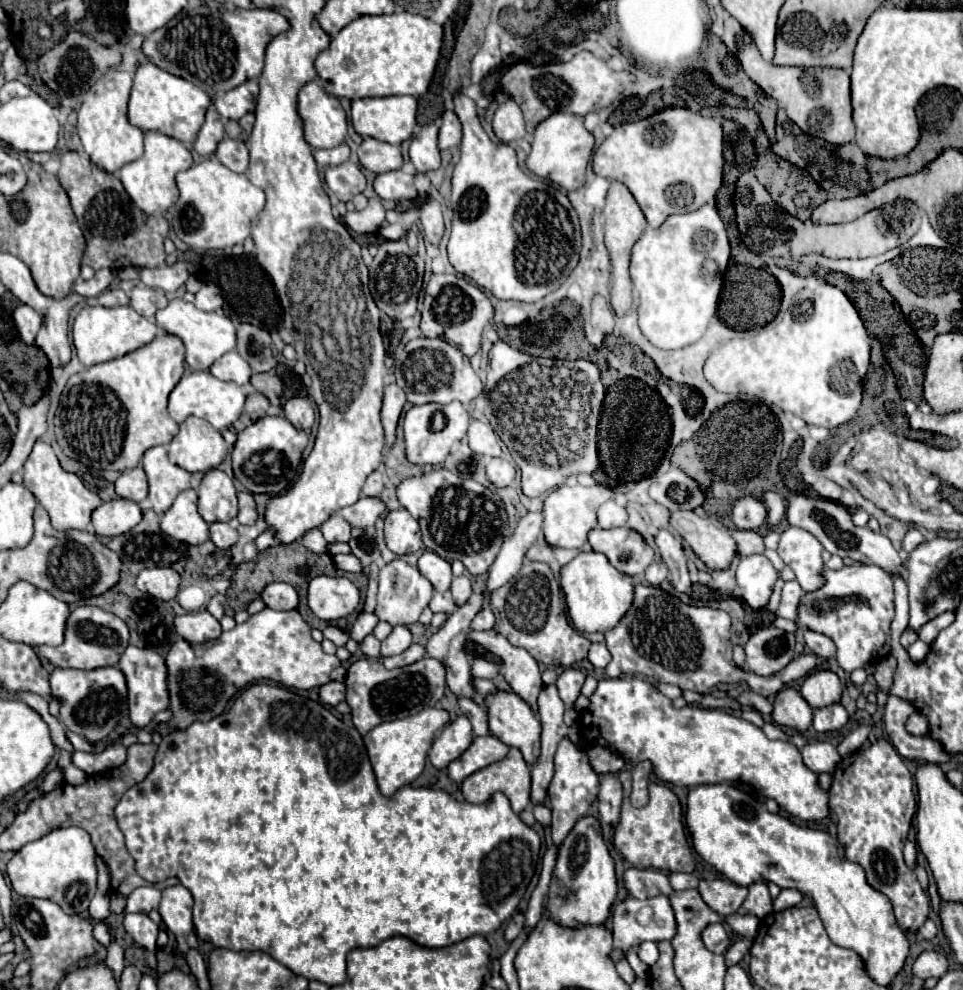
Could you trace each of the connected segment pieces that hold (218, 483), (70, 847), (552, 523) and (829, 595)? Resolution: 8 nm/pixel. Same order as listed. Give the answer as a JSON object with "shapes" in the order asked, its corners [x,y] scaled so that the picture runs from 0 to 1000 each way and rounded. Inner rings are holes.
{"shapes":[[[[219,474],[211,480],[205,500],[207,518],[215,528],[240,526],[246,520],[244,490],[229,474]]],[[[84,835],[57,837],[55,841],[28,852],[20,858],[7,872],[7,884],[11,888],[13,900],[22,906],[51,908],[59,912],[67,922],[88,922],[92,910],[101,900],[101,876],[99,876],[99,856],[92,841]]],[[[583,490],[564,508],[564,538],[572,553],[603,555],[610,548],[610,538],[620,532],[620,514],[624,508],[637,502],[637,496],[626,490],[605,492],[605,490]]],[[[888,569],[871,577],[857,575],[857,591],[834,601],[828,629],[863,643],[869,654],[869,670],[884,680],[898,670],[915,668],[923,662],[927,623],[929,611],[925,581],[911,571]]]]}

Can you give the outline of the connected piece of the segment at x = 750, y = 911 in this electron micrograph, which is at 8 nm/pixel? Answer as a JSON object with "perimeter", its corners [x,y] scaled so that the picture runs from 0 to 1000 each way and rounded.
{"perimeter":[[[786,890],[786,892],[778,894],[778,904],[776,904],[774,912],[769,914],[767,922],[769,924],[784,924],[784,926],[792,928],[801,920],[803,920],[803,914],[801,914],[801,904],[799,904],[796,892]]]}

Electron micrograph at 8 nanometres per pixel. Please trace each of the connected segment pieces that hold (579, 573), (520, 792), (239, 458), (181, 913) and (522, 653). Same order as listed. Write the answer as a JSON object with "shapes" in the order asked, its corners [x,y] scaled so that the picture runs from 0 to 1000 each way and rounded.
{"shapes":[[[[603,557],[595,567],[585,571],[580,577],[580,591],[587,601],[587,611],[591,615],[595,633],[601,639],[628,639],[630,635],[637,635],[637,631],[641,631],[657,609],[657,585],[649,583],[649,579],[641,579],[628,561],[618,557]]],[[[531,755],[524,767],[493,779],[479,791],[479,801],[487,811],[504,811],[514,799],[522,799],[535,821],[541,821],[549,809],[549,773],[539,757]]],[[[273,421],[246,439],[246,447],[242,454],[242,478],[252,488],[252,492],[259,494],[259,498],[248,498],[246,526],[250,530],[265,530],[267,526],[267,514],[261,498],[277,498],[283,502],[294,500],[304,490],[319,445],[321,439],[306,433],[296,421]]],[[[190,894],[173,896],[169,900],[169,908],[165,914],[165,924],[173,936],[184,946],[184,953],[190,957],[192,946],[200,940],[200,930],[198,930],[198,916],[200,916],[200,906],[196,898]]],[[[489,637],[487,645],[520,664],[520,678],[533,698],[543,704],[558,720],[558,700],[564,696],[562,678],[558,668],[541,654],[533,654],[524,643],[514,637]]]]}

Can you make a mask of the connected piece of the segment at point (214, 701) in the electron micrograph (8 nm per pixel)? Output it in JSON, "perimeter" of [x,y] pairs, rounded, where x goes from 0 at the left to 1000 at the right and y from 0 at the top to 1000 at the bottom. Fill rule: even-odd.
{"perimeter":[[[275,613],[244,635],[232,637],[223,647],[198,652],[186,645],[175,656],[171,672],[175,718],[180,724],[159,736],[159,740],[165,740],[167,744],[180,738],[192,738],[202,728],[215,730],[232,722],[244,700],[271,686],[281,686],[304,696],[333,694],[344,688],[342,682],[354,672],[354,668],[348,662],[340,662],[333,652],[325,647],[323,633],[315,627],[308,615],[283,617]]]}

